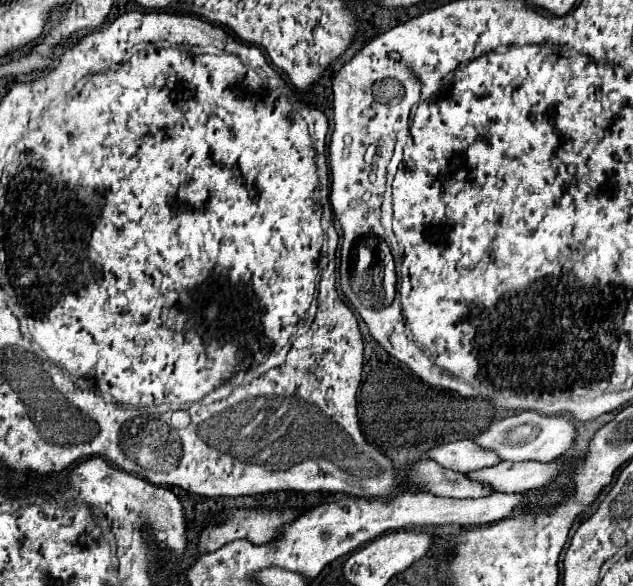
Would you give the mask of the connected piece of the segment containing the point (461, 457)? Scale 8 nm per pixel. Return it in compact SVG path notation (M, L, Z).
M456 441L456 443L446 443L430 449L430 459L438 461L446 469L470 473L474 469L484 469L498 465L500 459L492 449L478 447L474 441Z

